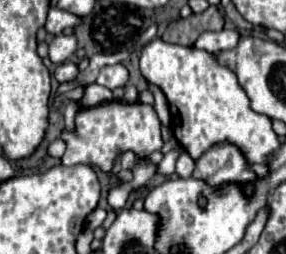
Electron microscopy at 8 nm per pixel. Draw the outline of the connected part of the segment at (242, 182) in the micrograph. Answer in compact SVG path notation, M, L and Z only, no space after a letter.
M217 143L209 147L199 159L195 159L193 177L205 181L213 189L235 183L247 197L255 195L257 175L243 151L233 143Z

